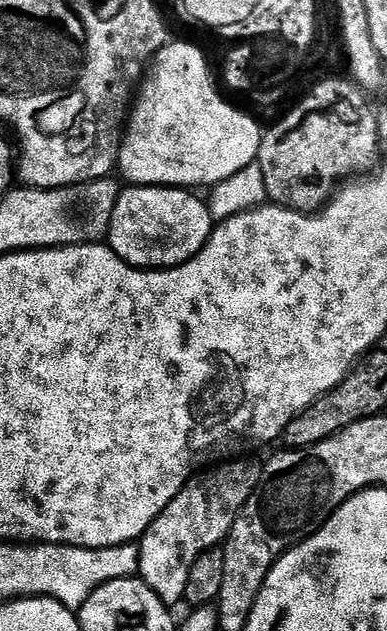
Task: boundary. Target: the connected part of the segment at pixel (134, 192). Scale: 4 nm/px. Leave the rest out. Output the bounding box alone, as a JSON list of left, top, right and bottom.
[105,186,213,270]

